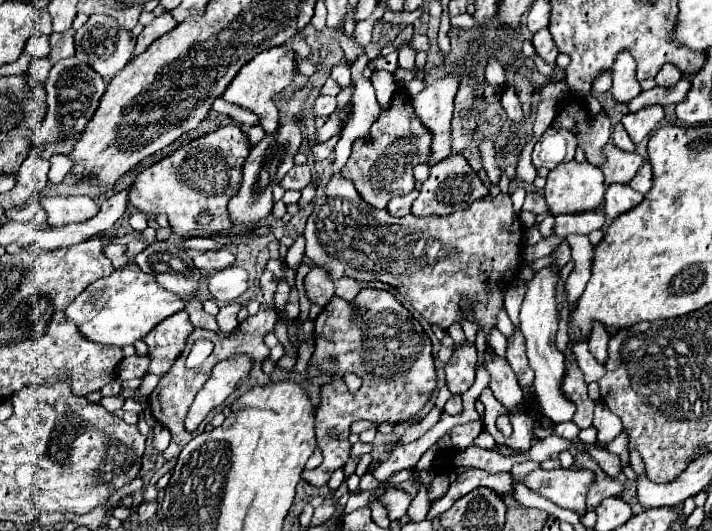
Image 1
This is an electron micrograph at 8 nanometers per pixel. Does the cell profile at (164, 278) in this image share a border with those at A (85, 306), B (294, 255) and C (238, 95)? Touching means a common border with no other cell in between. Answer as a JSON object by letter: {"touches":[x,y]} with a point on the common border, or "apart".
{"A":{"touches":[160,283]},"B":"apart","C":"apart"}

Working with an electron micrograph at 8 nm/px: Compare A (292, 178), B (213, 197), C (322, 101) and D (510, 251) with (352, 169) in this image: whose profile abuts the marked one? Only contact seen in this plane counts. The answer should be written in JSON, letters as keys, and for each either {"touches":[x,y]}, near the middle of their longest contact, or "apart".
{"A":"apart","B":"apart","C":"apart","D":{"touches":[353,182]}}

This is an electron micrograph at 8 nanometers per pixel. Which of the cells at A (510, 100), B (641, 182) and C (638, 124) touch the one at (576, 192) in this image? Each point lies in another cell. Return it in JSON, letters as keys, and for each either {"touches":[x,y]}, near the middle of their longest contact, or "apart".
{"A":"apart","B":"apart","C":"apart"}

